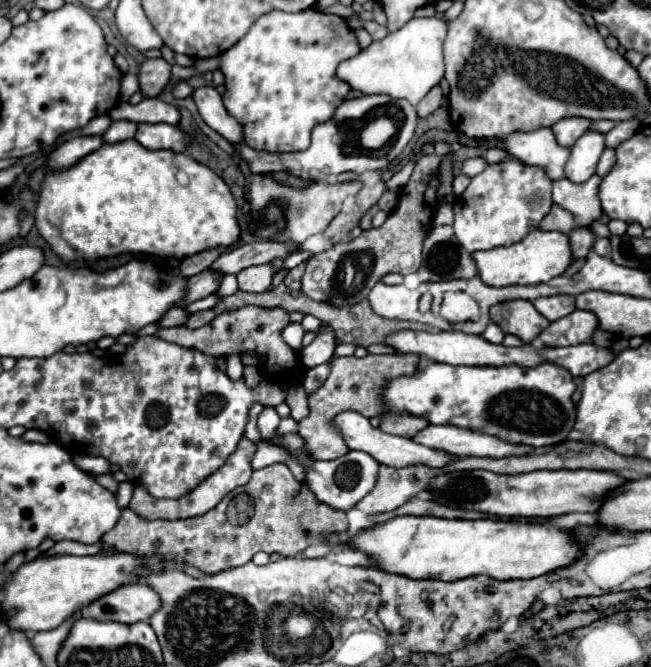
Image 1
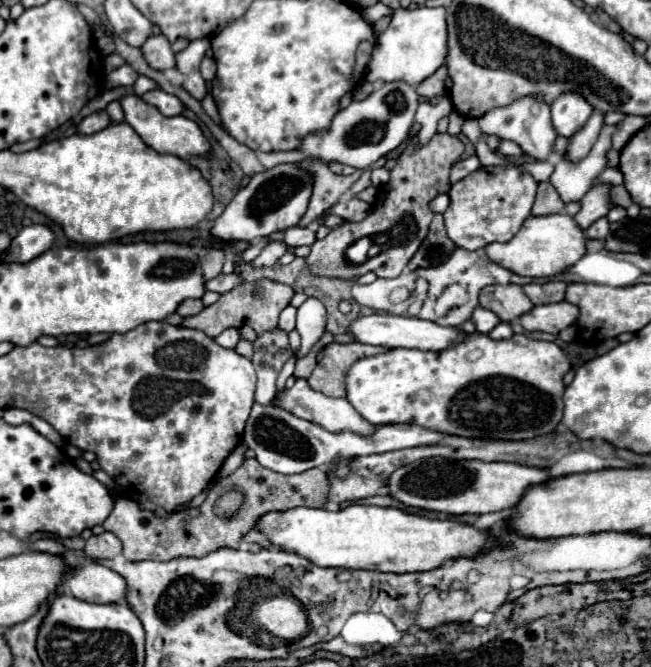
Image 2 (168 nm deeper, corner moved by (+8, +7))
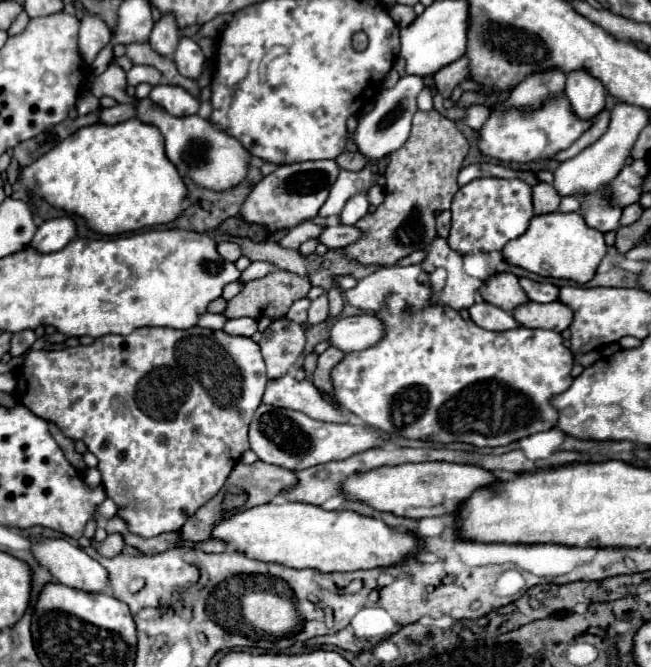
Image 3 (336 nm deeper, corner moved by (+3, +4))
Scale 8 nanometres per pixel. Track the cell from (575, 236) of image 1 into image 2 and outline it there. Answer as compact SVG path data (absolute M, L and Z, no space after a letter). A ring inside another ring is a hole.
M600 185L600 189L590 189L584 197L582 197L582 209L580 213L574 215L574 221L578 223L580 229L588 229L594 221L598 221L600 217L604 217L608 213L608 209L612 207L610 201L610 189L608 185Z

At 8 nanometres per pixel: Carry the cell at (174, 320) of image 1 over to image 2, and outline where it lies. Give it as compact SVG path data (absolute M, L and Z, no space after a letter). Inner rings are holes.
M186 299L186 301L182 301L182 303L178 305L176 313L178 313L178 315L182 315L182 317L190 317L190 315L200 313L202 309L204 309L204 305L202 305L202 301L200 301L200 299Z

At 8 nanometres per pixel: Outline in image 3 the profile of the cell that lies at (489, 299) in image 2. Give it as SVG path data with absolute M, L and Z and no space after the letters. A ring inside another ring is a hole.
M501 272L501 274L487 278L483 282L483 286L479 288L479 294L485 302L495 304L507 312L511 312L513 308L517 308L519 304L525 304L529 300L525 296L523 288L519 286L517 276L509 274L509 272Z

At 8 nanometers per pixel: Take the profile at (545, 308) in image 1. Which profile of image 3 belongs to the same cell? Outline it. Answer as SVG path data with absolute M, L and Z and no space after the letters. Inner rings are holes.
M519 278L521 288L525 290L525 294L529 296L529 300L533 302L555 302L557 300L557 286L549 284L549 282L535 282L529 278Z

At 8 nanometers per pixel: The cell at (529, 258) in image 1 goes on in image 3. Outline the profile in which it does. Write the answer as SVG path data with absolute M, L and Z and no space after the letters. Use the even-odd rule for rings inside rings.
M551 212L533 216L527 232L515 240L509 240L501 254L509 264L521 266L527 272L539 274L543 278L563 278L577 284L587 284L595 276L601 260L605 258L607 244L603 240L603 234L587 226L581 214Z

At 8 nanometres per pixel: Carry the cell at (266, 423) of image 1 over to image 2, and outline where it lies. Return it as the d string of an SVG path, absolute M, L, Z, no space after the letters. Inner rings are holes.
M280 329L272 333L264 333L254 343L254 357L252 365L258 375L256 385L256 403L270 405L276 397L276 377L282 365L292 357L292 349L288 345L288 335Z

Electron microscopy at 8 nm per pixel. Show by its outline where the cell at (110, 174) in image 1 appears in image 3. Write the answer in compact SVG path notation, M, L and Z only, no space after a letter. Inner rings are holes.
M131 118L119 124L97 122L85 126L73 136L65 138L61 144L57 144L57 148L41 156L37 164L25 168L19 178L31 192L43 196L51 206L71 214L79 214L81 218L85 218L89 228L107 236L137 232L147 226L167 224L175 220L177 212L181 212L181 202L187 192L177 168L173 168L173 164L169 164L169 158L165 156L159 128L141 122L139 118Z

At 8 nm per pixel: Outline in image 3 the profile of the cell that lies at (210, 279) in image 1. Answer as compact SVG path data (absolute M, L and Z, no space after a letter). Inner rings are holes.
M219 242L219 246L217 246L217 250L221 252L221 256L225 258L225 260L239 260L241 258L241 248L235 244L235 242Z

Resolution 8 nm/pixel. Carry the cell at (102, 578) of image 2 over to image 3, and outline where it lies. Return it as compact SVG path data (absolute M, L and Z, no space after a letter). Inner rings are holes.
M31 536L31 554L35 560L61 584L67 584L71 588L81 588L85 592L101 592L109 584L105 568L93 560L89 554L85 554L79 546L73 546L65 538L43 538L43 536Z

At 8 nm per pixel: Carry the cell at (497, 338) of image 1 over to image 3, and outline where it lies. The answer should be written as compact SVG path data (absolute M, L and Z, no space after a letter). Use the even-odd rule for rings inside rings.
M485 300L481 302L475 302L471 308L469 308L469 314L471 314L471 320L485 328L485 330L493 330L493 332L501 332L501 330L511 330L511 328L517 328L517 322L513 320L513 314L511 312L505 312L501 308L497 308L495 304L489 304Z

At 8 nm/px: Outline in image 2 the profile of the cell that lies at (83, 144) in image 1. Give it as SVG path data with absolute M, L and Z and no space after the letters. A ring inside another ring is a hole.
M98 111L98 113L92 113L86 119L82 119L76 133L78 135L92 135L92 133L98 133L98 131L106 129L108 125L110 125L110 119L108 119L106 111Z

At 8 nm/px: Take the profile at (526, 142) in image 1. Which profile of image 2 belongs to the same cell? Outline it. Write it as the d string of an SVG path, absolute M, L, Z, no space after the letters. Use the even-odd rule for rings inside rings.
M524 97L520 101L514 101L512 105L492 109L492 113L486 113L478 121L480 121L480 129L484 135L496 135L500 139L514 141L520 145L524 155L528 155L536 161L546 161L554 153L556 131L550 121L550 107L544 105L544 101L540 101L536 97Z

